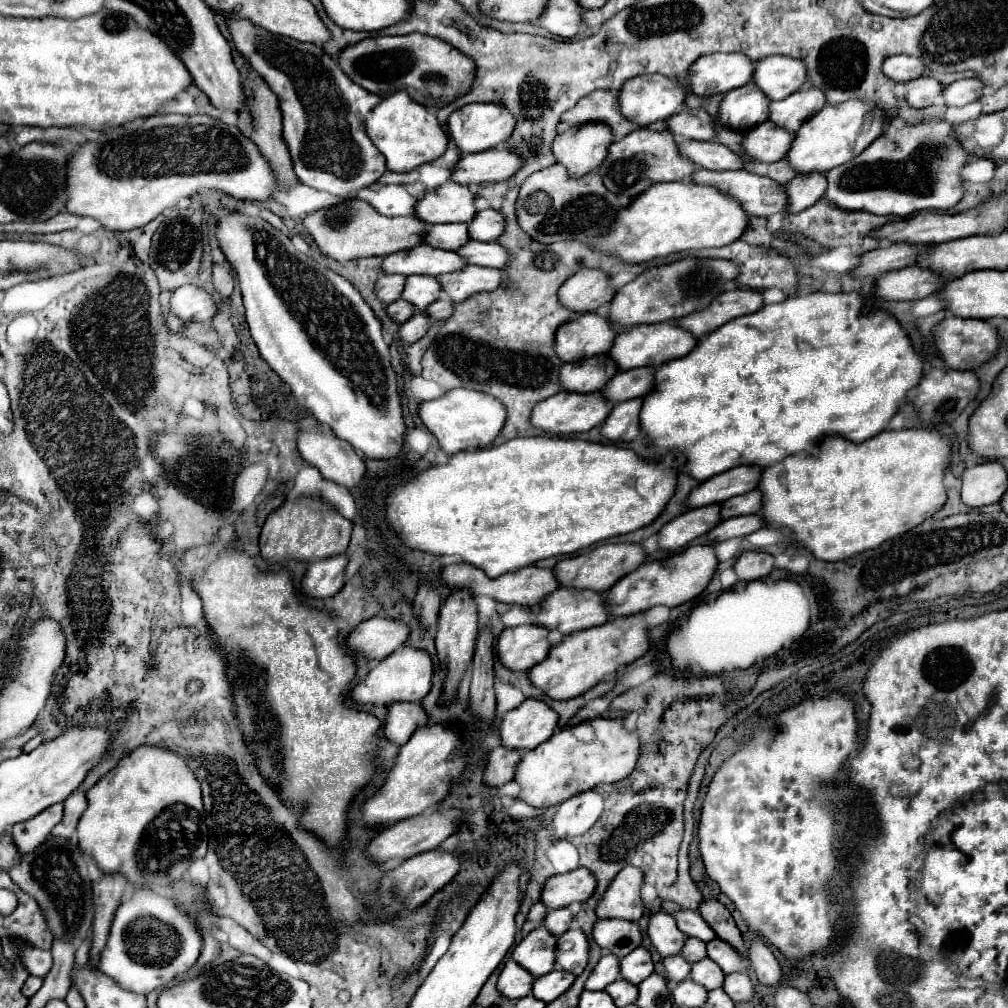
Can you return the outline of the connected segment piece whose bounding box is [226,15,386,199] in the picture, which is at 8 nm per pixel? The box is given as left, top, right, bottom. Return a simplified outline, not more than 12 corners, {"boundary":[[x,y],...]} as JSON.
{"boundary":[[232,15],[278,97],[300,183],[352,199],[386,171],[380,97],[318,45]]}

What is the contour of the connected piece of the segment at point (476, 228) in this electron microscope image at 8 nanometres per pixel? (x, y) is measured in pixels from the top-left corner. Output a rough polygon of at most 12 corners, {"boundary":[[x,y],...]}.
{"boundary":[[478,211],[468,229],[476,241],[496,241],[504,215]]}

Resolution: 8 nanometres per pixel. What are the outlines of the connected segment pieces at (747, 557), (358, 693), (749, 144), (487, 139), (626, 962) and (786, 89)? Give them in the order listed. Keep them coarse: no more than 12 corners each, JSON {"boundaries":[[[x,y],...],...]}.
{"boundaries":[[[744,551],[734,565],[742,581],[764,579],[774,569],[774,557]],[[404,645],[352,691],[358,703],[420,701],[432,689],[428,651]],[[764,121],[746,133],[758,161],[786,159],[794,133]],[[470,103],[448,119],[462,153],[504,145],[516,119],[500,103]],[[644,947],[620,961],[620,975],[640,985],[652,973],[654,963]],[[788,55],[756,63],[756,85],[784,99],[808,79],[806,63]]]}

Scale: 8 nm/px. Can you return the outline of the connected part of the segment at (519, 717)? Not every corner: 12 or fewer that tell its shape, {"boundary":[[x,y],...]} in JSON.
{"boundary":[[526,699],[502,717],[506,747],[534,749],[552,737],[558,713]]}

